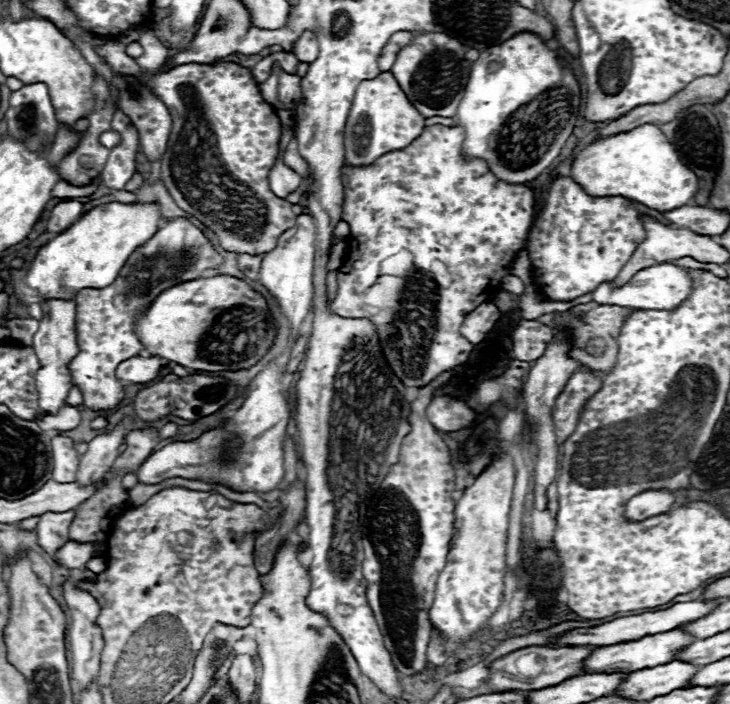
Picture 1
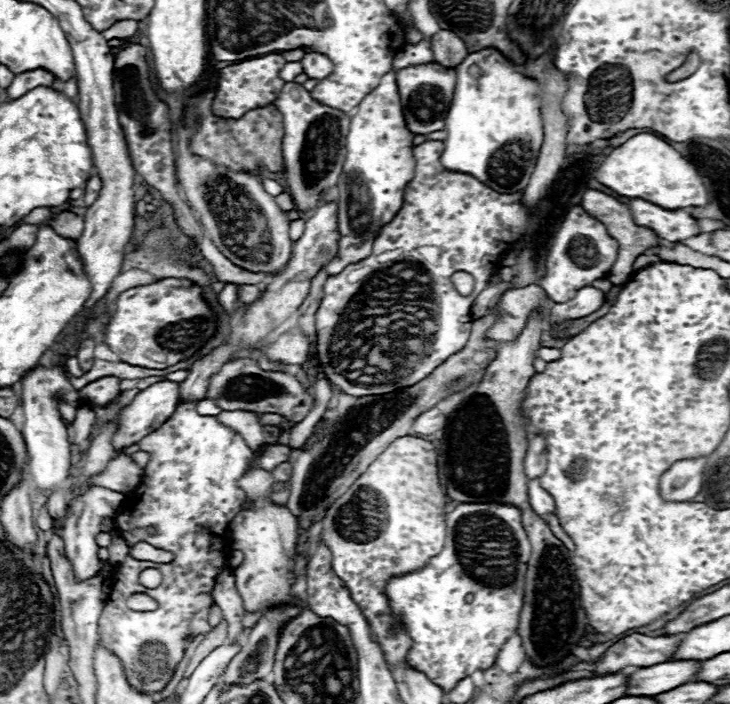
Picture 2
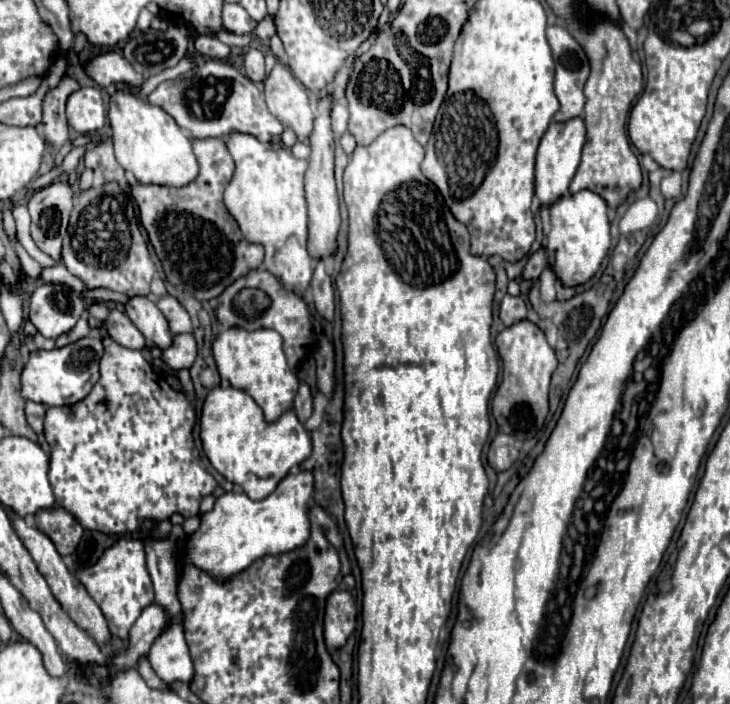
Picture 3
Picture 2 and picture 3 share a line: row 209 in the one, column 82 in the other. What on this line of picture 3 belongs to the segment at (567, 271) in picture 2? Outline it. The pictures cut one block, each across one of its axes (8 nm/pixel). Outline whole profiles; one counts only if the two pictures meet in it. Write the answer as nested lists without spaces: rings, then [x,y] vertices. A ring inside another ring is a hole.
[[[120,538],[114,546],[110,546],[102,554],[102,558],[92,568],[84,568],[76,576],[86,586],[88,594],[94,598],[94,602],[100,606],[104,618],[108,620],[110,632],[120,636],[122,640],[126,640],[128,630],[140,616],[142,608],[154,600],[154,590],[152,590],[150,574],[146,570],[142,540]]]

